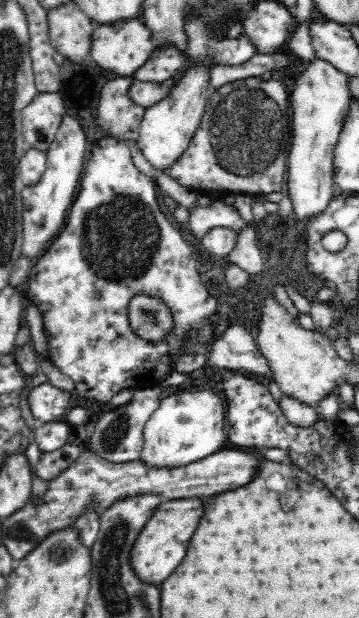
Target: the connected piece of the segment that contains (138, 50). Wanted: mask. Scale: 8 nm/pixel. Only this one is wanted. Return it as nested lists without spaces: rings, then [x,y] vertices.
[[[127,19],[127,21],[115,21],[96,25],[93,31],[91,51],[93,59],[99,66],[122,78],[134,76],[134,74],[150,60],[155,42],[151,40],[151,31],[143,21]]]

